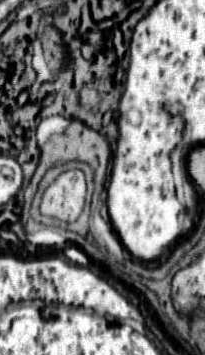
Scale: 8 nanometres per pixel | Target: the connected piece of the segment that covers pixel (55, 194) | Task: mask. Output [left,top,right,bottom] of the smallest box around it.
[40,169,86,221]

